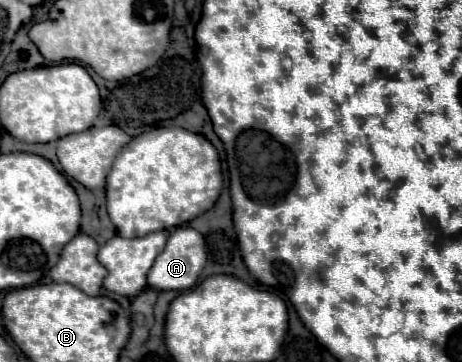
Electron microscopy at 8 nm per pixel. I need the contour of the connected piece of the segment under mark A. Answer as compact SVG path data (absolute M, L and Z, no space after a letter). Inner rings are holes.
M176 227L170 231L164 251L154 259L154 265L148 271L148 287L158 289L158 291L190 289L198 281L204 263L206 263L204 237L192 227Z

